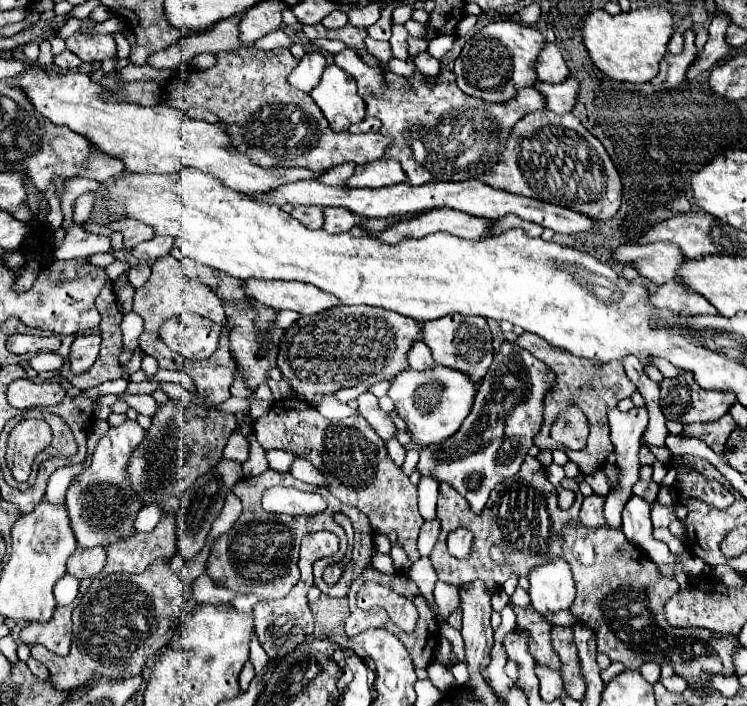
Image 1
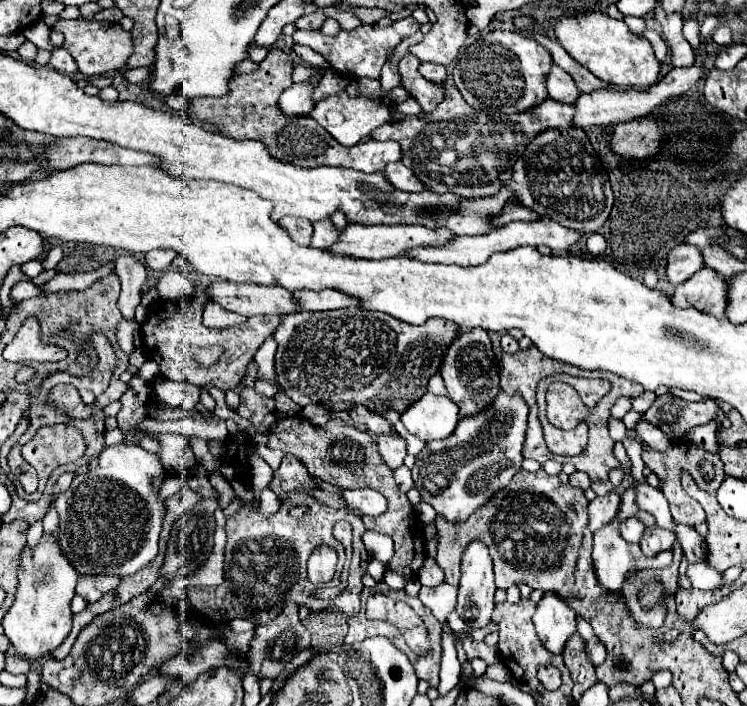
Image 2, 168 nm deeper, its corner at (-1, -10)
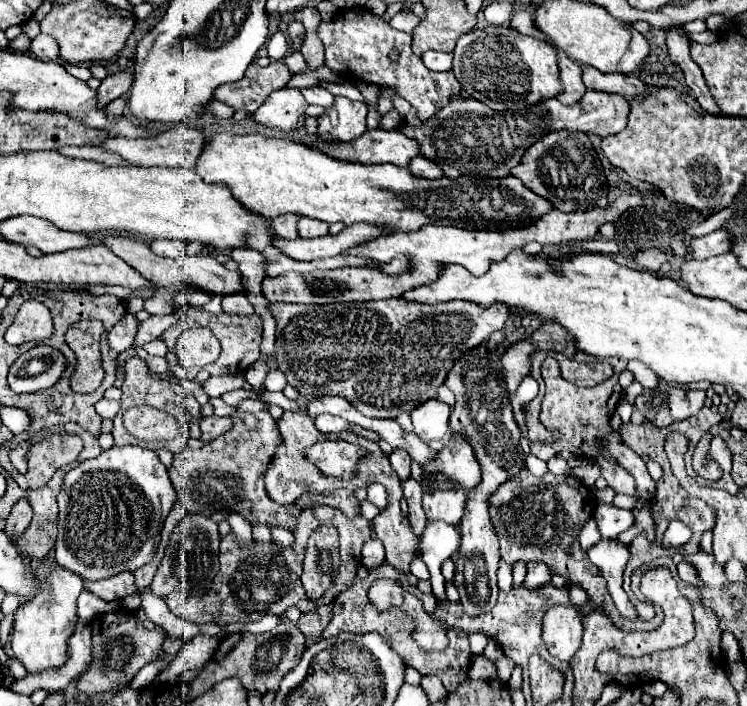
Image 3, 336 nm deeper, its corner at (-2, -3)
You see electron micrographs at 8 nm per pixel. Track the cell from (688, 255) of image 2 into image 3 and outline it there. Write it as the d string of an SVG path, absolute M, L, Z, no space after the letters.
M717 229L705 237L697 237L691 241L691 251L689 257L693 259L707 259L707 257L715 257L721 253L731 251L731 235L727 229Z

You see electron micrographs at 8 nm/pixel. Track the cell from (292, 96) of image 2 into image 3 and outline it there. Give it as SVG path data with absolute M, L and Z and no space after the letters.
M283 87L271 93L269 99L251 117L261 127L267 127L279 133L289 133L297 129L307 107L309 103L303 99L299 89Z

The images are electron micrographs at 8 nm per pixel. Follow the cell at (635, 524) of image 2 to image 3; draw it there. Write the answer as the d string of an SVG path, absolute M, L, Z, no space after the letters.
M597 503L593 517L597 521L597 527L603 539L615 539L619 533L627 531L635 523L635 517L631 511L619 509L615 505Z

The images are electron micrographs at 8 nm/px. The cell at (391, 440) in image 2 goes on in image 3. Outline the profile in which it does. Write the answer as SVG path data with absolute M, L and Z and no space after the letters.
M395 449L393 455L389 455L389 461L391 461L391 465L401 481L407 481L411 477L411 457L407 451Z

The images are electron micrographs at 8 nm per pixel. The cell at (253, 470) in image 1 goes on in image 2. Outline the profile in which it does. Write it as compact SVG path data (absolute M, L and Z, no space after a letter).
M270 486L262 488L262 492L260 492L260 510L262 510L262 514L264 514L264 516L270 516L270 514L274 514L278 508L280 508L280 500L278 500L278 496L270 490Z

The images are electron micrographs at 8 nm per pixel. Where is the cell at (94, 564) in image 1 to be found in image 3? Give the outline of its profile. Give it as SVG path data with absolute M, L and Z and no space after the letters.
M119 573L113 575L111 579L101 579L101 581L85 581L85 589L95 593L97 597L101 597L103 601L119 601L125 599L129 595L137 593L135 587L135 577L133 573Z

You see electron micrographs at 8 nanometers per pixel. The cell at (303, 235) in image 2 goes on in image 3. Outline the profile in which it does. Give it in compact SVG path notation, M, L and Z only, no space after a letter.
M279 215L275 219L271 219L271 229L275 235L283 237L283 239L297 239L297 229L295 229L295 221L297 217L295 215Z

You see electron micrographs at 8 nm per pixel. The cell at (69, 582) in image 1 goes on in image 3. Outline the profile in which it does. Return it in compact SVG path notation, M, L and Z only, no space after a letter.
M81 591L79 599L77 599L77 613L79 613L81 619L93 621L95 617L105 615L105 613L111 613L111 611L113 611L113 605L105 603L97 595L93 595L91 591Z

